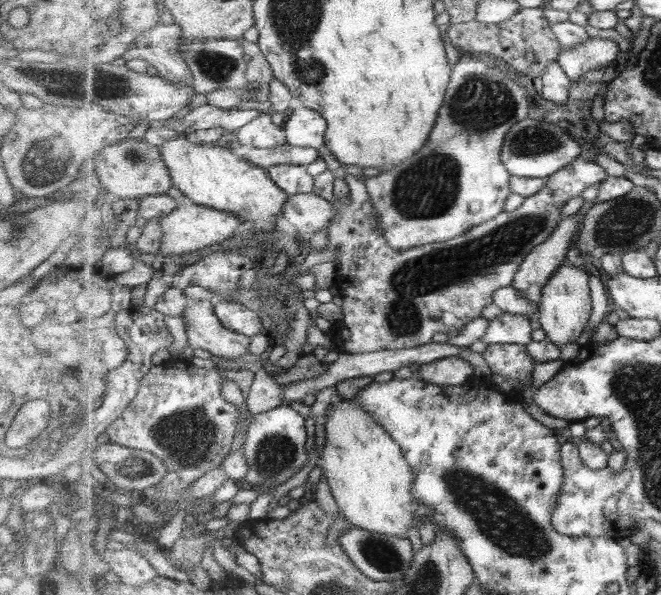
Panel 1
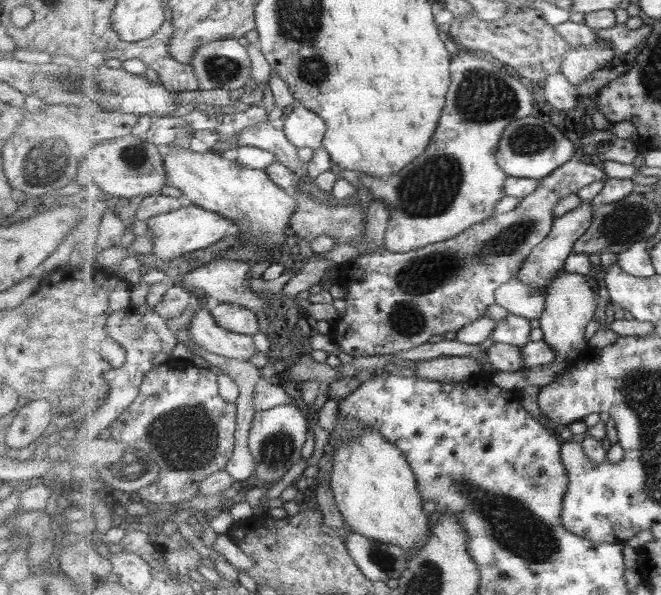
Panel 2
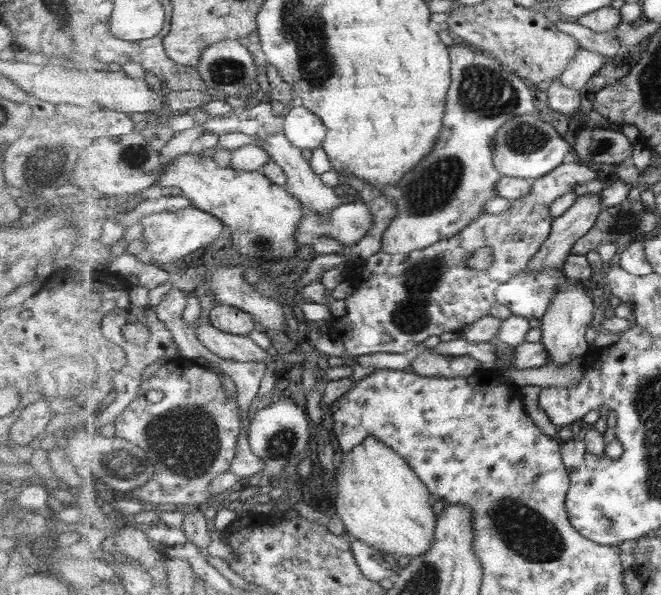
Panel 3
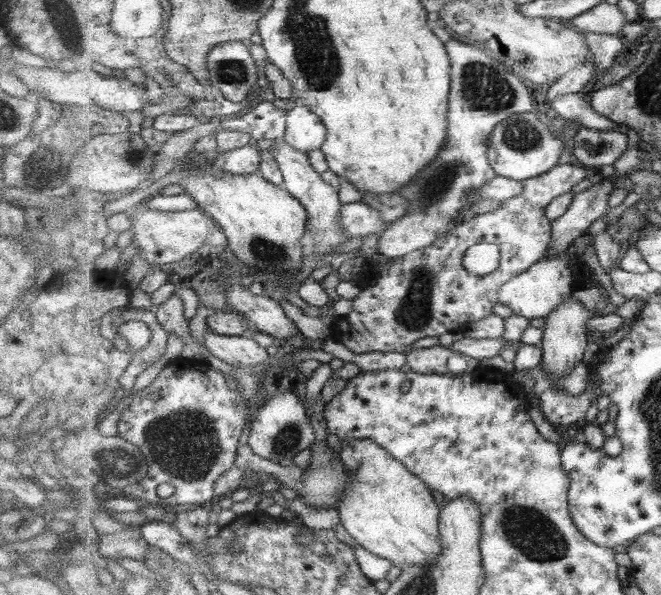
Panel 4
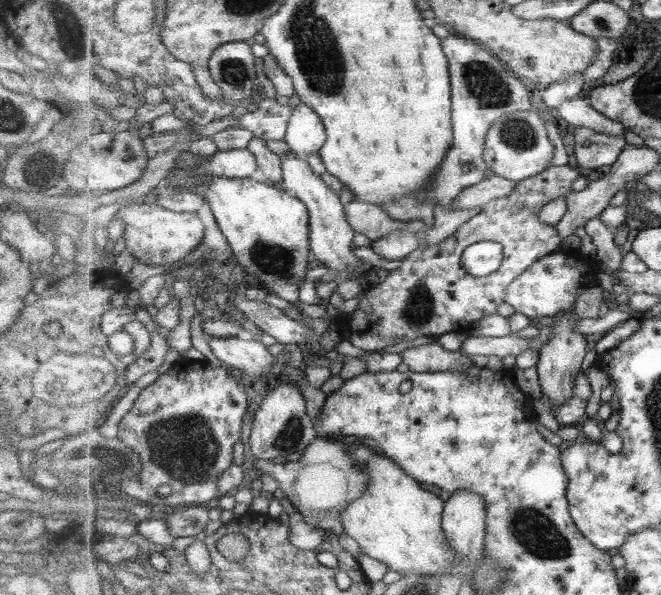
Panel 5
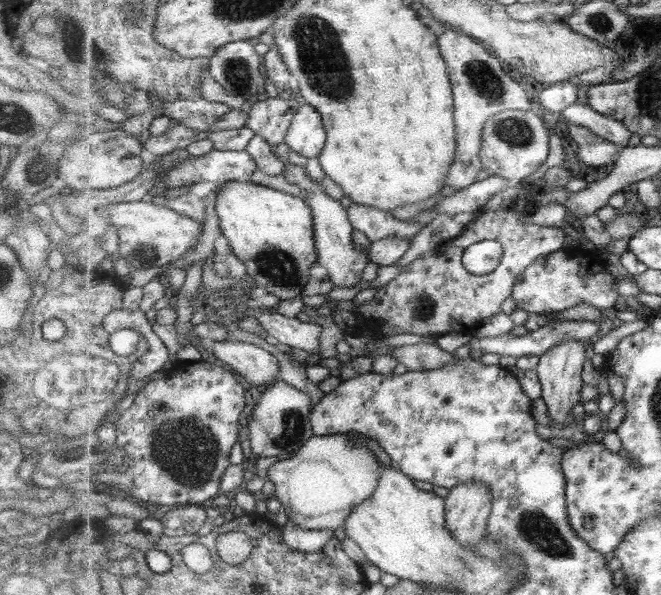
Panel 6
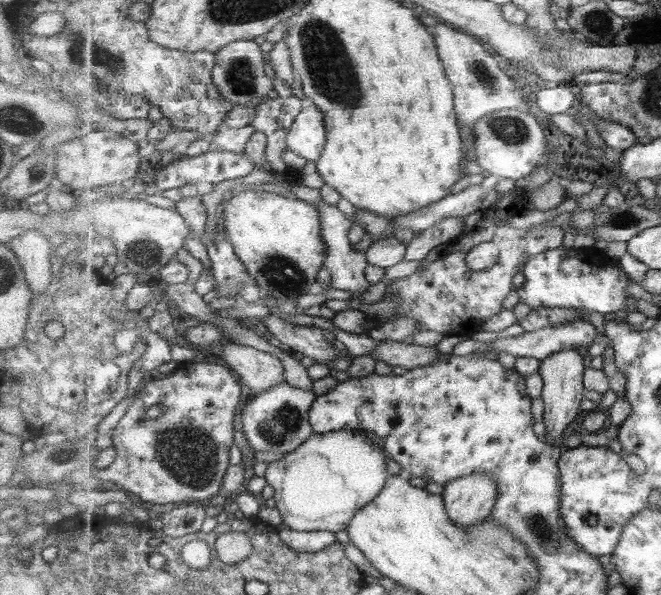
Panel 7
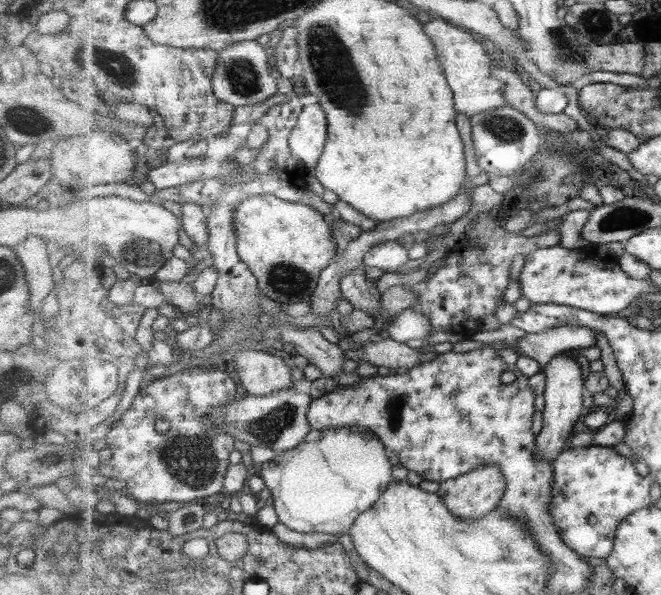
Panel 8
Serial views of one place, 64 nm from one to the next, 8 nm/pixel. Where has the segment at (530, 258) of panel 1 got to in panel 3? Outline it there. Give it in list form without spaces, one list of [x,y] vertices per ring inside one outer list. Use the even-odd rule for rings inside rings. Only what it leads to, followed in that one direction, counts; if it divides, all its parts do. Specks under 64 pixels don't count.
[[[601,193],[578,196],[566,212],[552,220],[552,234],[541,246],[527,271],[561,268],[567,256],[572,254],[573,245],[595,227],[599,214],[605,208]]]

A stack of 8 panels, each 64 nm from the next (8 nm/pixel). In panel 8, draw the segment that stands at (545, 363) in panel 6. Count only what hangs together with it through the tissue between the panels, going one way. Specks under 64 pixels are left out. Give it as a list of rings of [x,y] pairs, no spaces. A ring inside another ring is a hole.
[[[558,355],[550,363],[543,367],[546,378],[546,386],[543,396],[545,398],[545,407],[542,411],[543,425],[542,431],[537,435],[538,458],[540,460],[555,460],[561,453],[569,449],[572,441],[573,428],[577,420],[588,412],[583,404],[583,398],[586,395],[583,387],[583,368],[579,366],[575,358]]]

